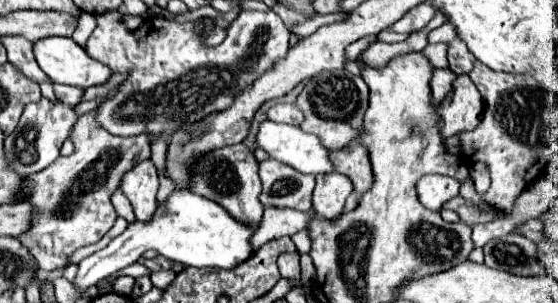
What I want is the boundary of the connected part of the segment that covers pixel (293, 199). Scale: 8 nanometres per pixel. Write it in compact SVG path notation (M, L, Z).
M276 159L262 161L258 173L262 179L260 201L264 207L290 207L298 211L308 211L312 207L314 175L298 173Z

